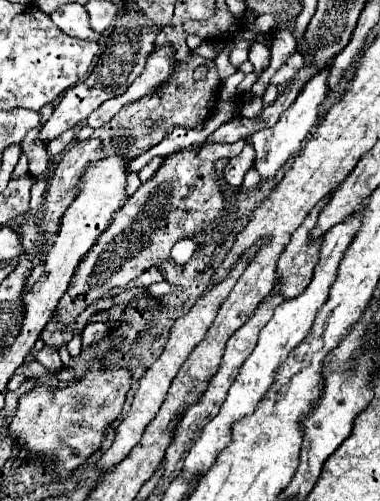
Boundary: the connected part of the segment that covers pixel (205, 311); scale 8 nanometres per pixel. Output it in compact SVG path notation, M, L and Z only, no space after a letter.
M248 251L248 253L238 261L238 265L234 267L234 271L230 271L230 275L228 275L226 281L216 283L212 289L208 289L206 293L202 293L202 297L200 297L198 303L190 309L190 313L184 315L182 319L178 319L178 321L174 323L174 327L172 327L172 331L170 331L170 339L168 339L168 343L166 343L166 351L160 355L160 359L158 359L158 361L144 373L144 377L140 379L140 387L138 387L138 393L136 393L134 403L132 403L132 407L130 407L130 413L126 415L126 419L124 419L122 425L118 427L116 439L114 439L112 447L110 447L110 449L100 457L100 461L98 461L98 469L100 469L102 473L108 471L110 467L114 467L114 463L120 463L120 461L130 453L130 449L140 441L140 437L142 437L142 433L144 433L144 427L146 427L146 425L150 423L150 419L158 413L158 409L160 409L160 405L162 405L162 401L164 401L164 397L166 397L166 391L168 391L168 387L170 387L174 375L180 371L180 367L182 367L182 363L188 359L190 351L202 341L202 337L206 335L210 323L214 323L218 307L222 305L222 301L226 299L226 295L232 291L234 283L238 281L238 275L244 271L246 263L250 261L250 255L254 255L254 251Z

